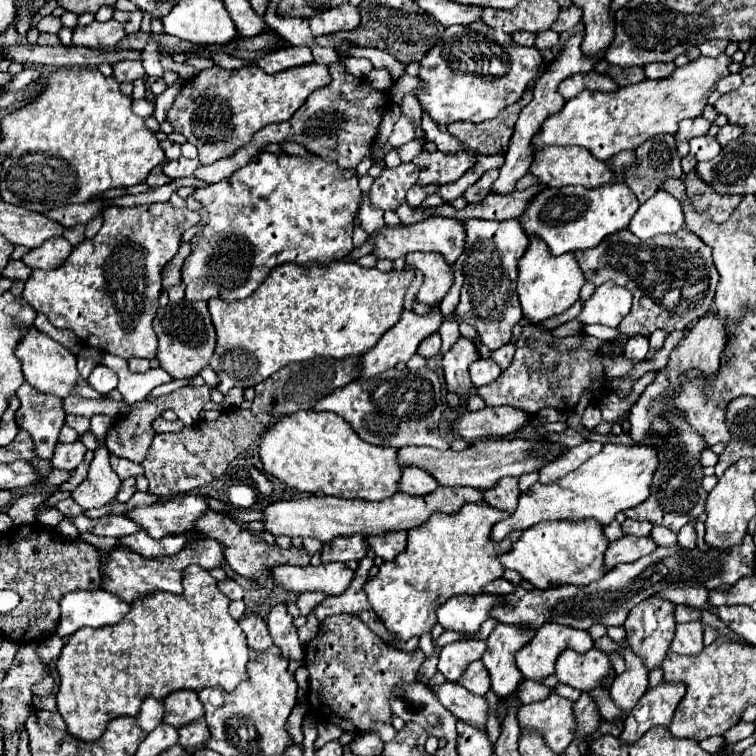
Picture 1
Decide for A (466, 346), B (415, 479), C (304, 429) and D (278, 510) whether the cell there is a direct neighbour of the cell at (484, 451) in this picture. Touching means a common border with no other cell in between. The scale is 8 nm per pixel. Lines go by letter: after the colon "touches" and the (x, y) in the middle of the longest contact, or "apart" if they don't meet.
A: apart
B: touches (424, 471)
C: touches (397, 459)
D: touches (461, 486)

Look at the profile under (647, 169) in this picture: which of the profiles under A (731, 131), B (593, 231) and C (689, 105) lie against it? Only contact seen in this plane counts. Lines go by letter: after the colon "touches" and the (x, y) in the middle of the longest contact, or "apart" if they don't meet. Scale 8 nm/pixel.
A: apart
B: touches (632, 190)
C: touches (652, 136)

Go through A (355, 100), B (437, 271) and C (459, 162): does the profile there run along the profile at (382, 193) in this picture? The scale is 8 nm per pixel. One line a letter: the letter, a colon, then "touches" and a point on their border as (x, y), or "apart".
A: apart
B: apart
C: touches (419, 170)

